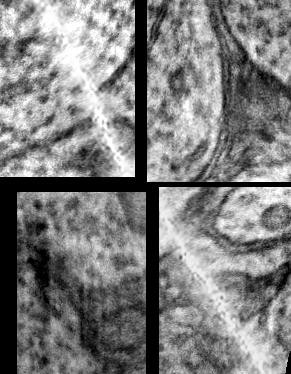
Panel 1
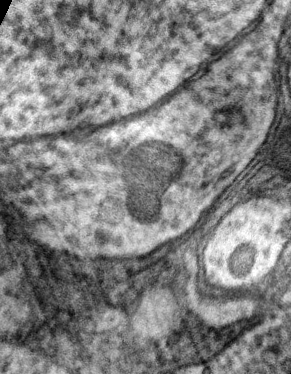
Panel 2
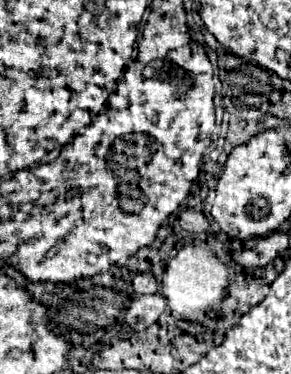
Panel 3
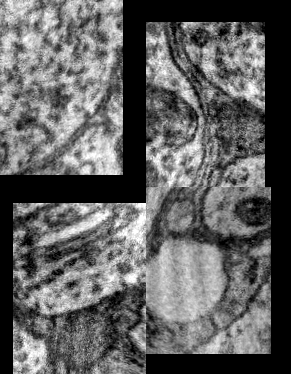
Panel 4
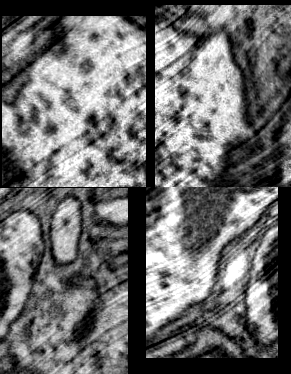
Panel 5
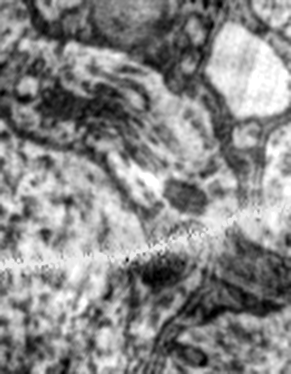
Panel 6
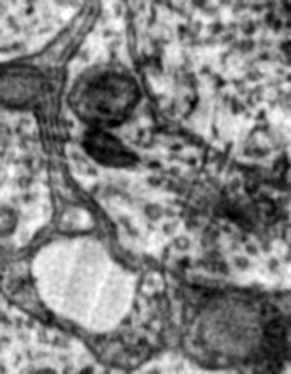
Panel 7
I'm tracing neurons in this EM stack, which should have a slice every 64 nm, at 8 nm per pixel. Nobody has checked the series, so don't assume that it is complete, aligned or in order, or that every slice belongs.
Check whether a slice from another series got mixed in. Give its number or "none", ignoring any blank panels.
5

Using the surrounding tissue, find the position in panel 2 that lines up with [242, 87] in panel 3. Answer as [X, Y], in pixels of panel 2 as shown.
[290, 146]

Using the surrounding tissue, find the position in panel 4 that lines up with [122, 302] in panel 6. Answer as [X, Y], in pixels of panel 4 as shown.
[118, 38]

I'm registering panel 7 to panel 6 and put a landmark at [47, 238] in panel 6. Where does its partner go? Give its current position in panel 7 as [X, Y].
[257, 70]

